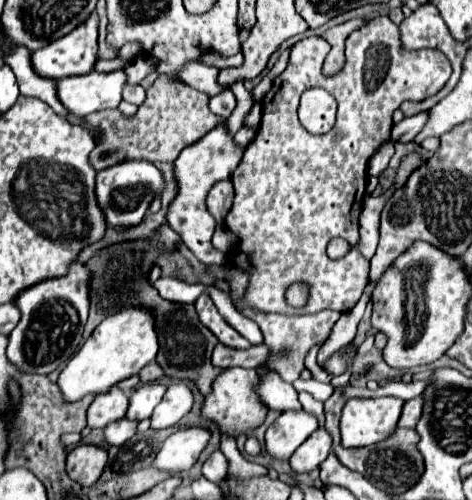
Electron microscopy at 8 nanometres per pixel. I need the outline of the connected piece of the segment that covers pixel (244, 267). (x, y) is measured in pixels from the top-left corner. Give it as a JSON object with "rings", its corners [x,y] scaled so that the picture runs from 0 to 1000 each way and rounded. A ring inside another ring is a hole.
{"rings":[[[824,32],[790,36],[778,52],[769,52],[765,60],[752,60],[752,64],[744,64],[744,68],[735,72],[735,80],[731,80],[731,116],[735,116],[735,124],[731,124],[731,132],[727,132],[714,148],[706,148],[706,152],[689,152],[689,148],[684,148],[684,124],[689,124],[697,100],[701,100],[701,88],[697,88],[684,72],[655,72],[655,76],[642,76],[638,84],[629,84],[629,88],[617,96],[612,128],[608,128],[608,136],[600,140],[600,148],[591,152],[591,160],[583,164],[578,196],[561,196],[557,208],[553,208],[553,212],[557,212],[557,236],[553,236],[549,260],[544,260],[536,284],[519,296],[519,308],[515,308],[506,332],[498,336],[498,344],[494,344],[494,352],[489,352],[489,364],[494,364],[494,376],[498,376],[498,396],[494,396],[489,420],[485,420],[481,432],[477,432],[477,452],[502,472],[502,496],[498,496],[494,508],[485,512],[485,528],[489,528],[494,536],[502,536],[502,540],[511,540],[511,544],[523,548],[528,568],[523,568],[523,580],[519,580],[519,592],[515,592],[515,596],[519,596],[519,604],[523,604],[536,620],[544,620],[544,624],[561,624],[561,628],[583,628],[583,624],[587,624],[587,628],[667,628],[667,624],[689,620],[689,616],[714,620],[714,624],[739,624],[739,620],[761,604],[761,596],[765,596],[765,588],[769,588],[769,580],[773,580],[773,572],[778,572],[778,564],[782,564],[782,520],[773,520],[773,516],[761,508],[761,500],[752,500],[752,488],[756,488],[756,480],[761,480],[756,432],[761,432],[765,424],[765,412],[769,412],[778,372],[778,324],[782,324],[782,316],[790,312],[790,304],[794,304],[807,288],[816,288],[816,284],[828,276],[828,256],[833,256],[828,232],[833,232],[833,224],[845,216],[845,208],[858,204],[858,200],[896,200],[896,196],[909,196],[909,192],[926,188],[926,184],[939,176],[939,168],[947,164],[947,152],[956,152],[956,124],[947,120],[947,112],[943,112],[939,104],[917,100],[917,96],[892,96],[892,100],[862,100],[862,96],[854,96],[850,60],[845,60],[841,48],[833,48],[833,44],[824,40]],[[663,172],[689,176],[689,180],[714,200],[714,208],[718,208],[710,252],[706,252],[693,268],[676,268],[676,272],[650,264],[650,260],[638,252],[633,232],[629,232],[629,216],[633,216],[633,196],[638,196],[638,188],[642,188],[646,180],[663,176]],[[710,472],[731,476],[731,480],[748,492],[748,500],[739,500],[739,504],[735,504],[727,516],[718,516],[718,520],[701,520],[701,516],[693,512],[693,504],[689,504],[697,480],[710,476]],[[629,560],[650,564],[655,576],[659,576],[655,604],[650,604],[650,612],[642,612],[638,620],[612,616],[612,612],[604,608],[604,580],[608,580],[612,568],[621,568],[621,564],[629,564]]]}

